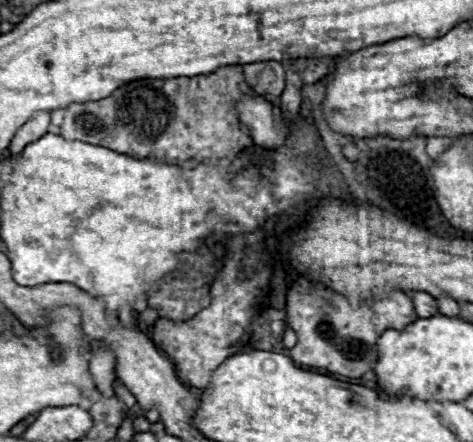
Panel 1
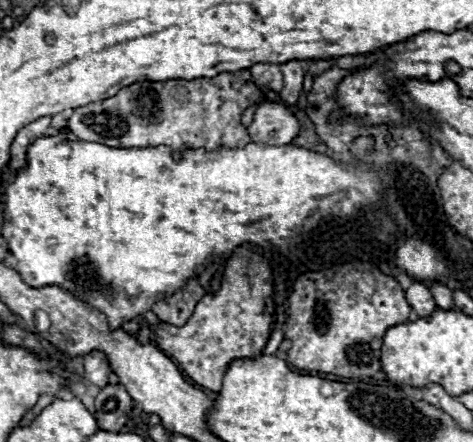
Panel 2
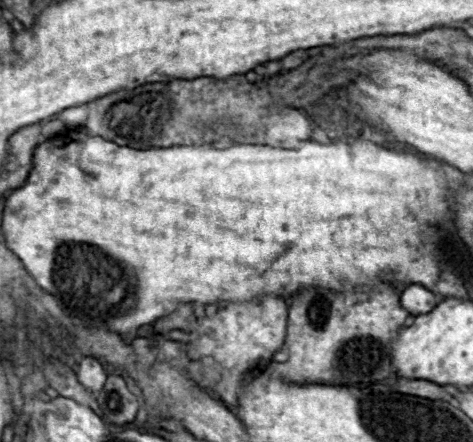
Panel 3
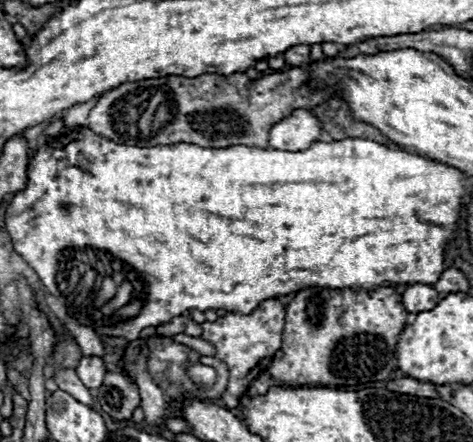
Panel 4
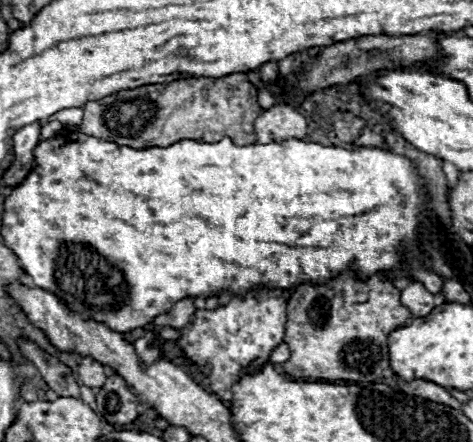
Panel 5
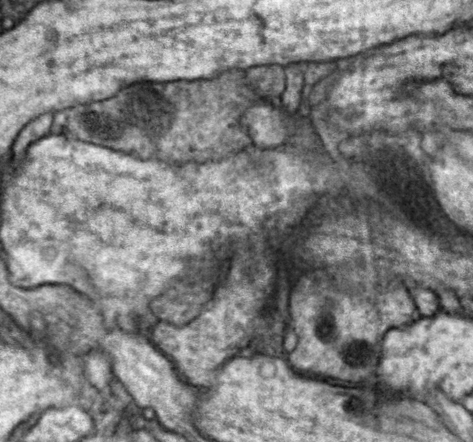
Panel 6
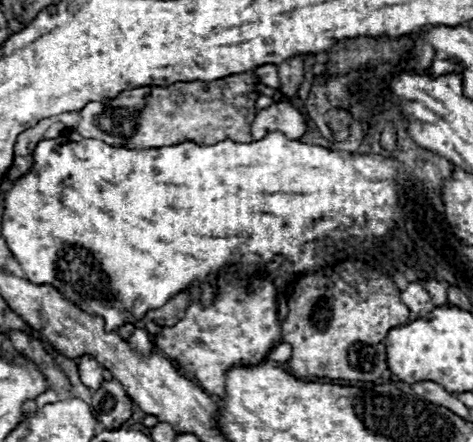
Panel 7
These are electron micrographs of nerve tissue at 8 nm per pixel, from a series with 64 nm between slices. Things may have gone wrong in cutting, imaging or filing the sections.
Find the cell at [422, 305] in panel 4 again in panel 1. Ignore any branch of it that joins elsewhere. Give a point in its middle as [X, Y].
[426, 307]

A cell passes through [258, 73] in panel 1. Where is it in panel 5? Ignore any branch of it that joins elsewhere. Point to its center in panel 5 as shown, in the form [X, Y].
[269, 71]

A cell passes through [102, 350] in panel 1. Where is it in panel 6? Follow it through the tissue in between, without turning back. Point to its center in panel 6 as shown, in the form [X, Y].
[98, 368]

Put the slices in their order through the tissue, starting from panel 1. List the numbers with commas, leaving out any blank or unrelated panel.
1, 6, 2, 7, 5, 3, 4

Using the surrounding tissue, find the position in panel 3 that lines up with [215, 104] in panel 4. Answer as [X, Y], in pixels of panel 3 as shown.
[216, 107]

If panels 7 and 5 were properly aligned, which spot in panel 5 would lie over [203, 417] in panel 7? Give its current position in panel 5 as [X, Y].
[208, 418]

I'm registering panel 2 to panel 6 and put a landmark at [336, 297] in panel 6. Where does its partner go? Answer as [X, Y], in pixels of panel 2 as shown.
[333, 298]

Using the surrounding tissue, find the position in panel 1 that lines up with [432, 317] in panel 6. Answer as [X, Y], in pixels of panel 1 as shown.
[429, 318]

